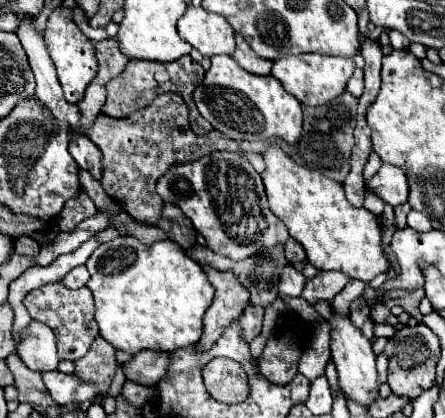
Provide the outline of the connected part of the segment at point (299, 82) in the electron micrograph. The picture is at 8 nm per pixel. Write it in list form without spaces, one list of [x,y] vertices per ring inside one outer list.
[[[297,54],[297,56],[277,58],[277,62],[273,62],[271,74],[301,104],[321,106],[343,94],[347,80],[353,76],[353,70],[355,70],[355,64],[351,58],[333,58],[333,56],[323,56],[323,54]]]

